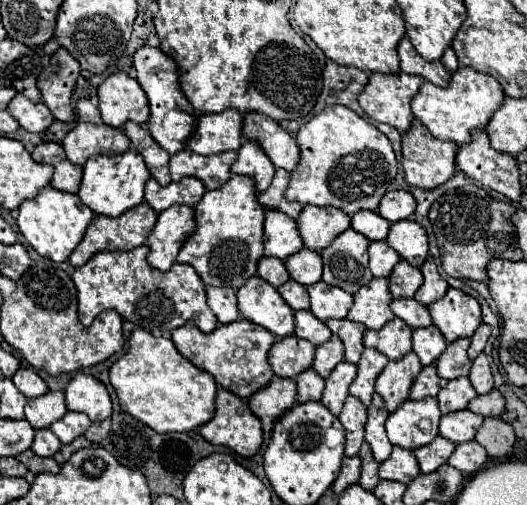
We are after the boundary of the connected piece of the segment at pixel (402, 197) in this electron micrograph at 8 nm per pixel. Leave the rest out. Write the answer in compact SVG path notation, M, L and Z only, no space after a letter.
M390 190L380 200L380 216L384 216L388 222L398 222L404 218L410 218L414 214L414 196L404 190Z

